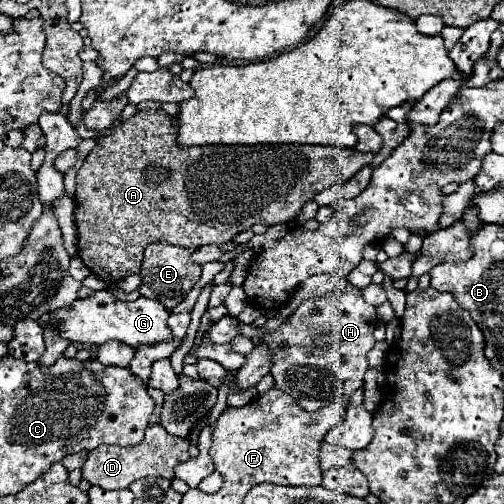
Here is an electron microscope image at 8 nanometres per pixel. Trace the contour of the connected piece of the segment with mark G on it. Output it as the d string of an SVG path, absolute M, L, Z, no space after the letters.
M108 289L96 291L92 297L76 299L72 305L50 311L48 321L38 321L42 327L54 327L54 331L68 339L74 345L102 345L110 339L122 341L130 347L138 345L154 345L172 339L172 331L168 327L170 313L158 301L150 301L148 297L140 297L134 303L118 301L116 295Z

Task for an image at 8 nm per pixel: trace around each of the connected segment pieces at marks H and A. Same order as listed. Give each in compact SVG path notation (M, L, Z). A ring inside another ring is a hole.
M358 289L330 291L324 297L304 301L284 325L262 337L262 343L268 343L270 351L274 353L274 365L270 373L276 379L276 387L292 395L298 401L298 405L306 411L318 411L334 401L348 401L350 395L364 383L364 373L368 369L366 353L376 343L372 335L376 323L376 309L364 301Z
M138 111L130 119L112 129L110 135L98 139L76 177L76 227L78 257L84 265L106 283L122 281L122 277L140 271L144 249L150 243L164 241L188 249L202 245L224 245L236 233L256 223L278 225L292 221L302 205L334 183L354 177L374 155L350 151L344 147L320 145L202 145L202 149L182 149L174 137L178 135L178 117L166 111Z

